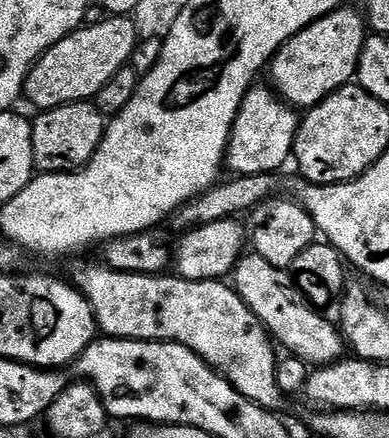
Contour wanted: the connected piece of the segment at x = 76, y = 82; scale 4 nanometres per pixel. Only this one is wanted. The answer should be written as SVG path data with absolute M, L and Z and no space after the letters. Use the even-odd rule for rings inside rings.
M107 16L104 17L104 22L95 22L90 26L90 24L84 24L79 27L78 30L74 30L72 34L67 34L61 41L57 44L53 44L53 48L49 48L40 56L38 62L31 67L31 70L27 74L27 80L23 83L23 94L25 98L28 98L33 105L39 106L40 111L52 110L58 106L64 106L70 102L86 102L88 100L94 99L97 92L101 92L101 88L105 88L105 84L109 84L109 80L113 80L113 76L121 69L122 66L128 65L130 63L133 52L135 51L137 43L140 41L140 34L136 30L136 23L132 21L130 17L127 16Z

